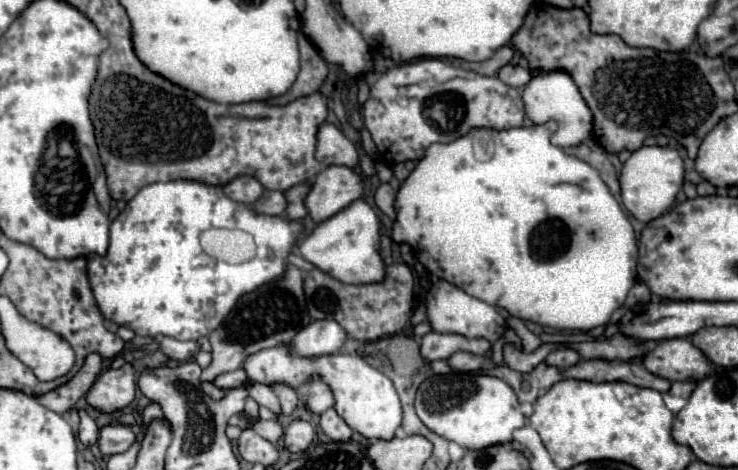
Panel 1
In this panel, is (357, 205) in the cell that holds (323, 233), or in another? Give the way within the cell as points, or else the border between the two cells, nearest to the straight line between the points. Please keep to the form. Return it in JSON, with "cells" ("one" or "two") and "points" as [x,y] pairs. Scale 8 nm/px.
{"cells":"one","points":[[347,226]]}

